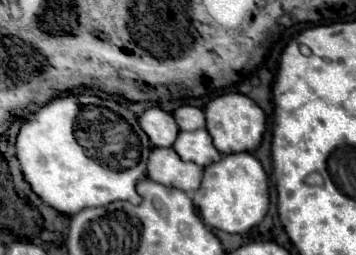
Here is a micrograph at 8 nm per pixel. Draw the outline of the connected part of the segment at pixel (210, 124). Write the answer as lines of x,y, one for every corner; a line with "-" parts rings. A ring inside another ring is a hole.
230,92
230,94
222,94
216,96
214,100
210,100
204,108
206,114
206,128
214,140
214,146
222,152
222,154
232,154
232,152
254,152
254,148
260,144
264,128
266,128
266,116
264,110
250,100
244,94
238,92

